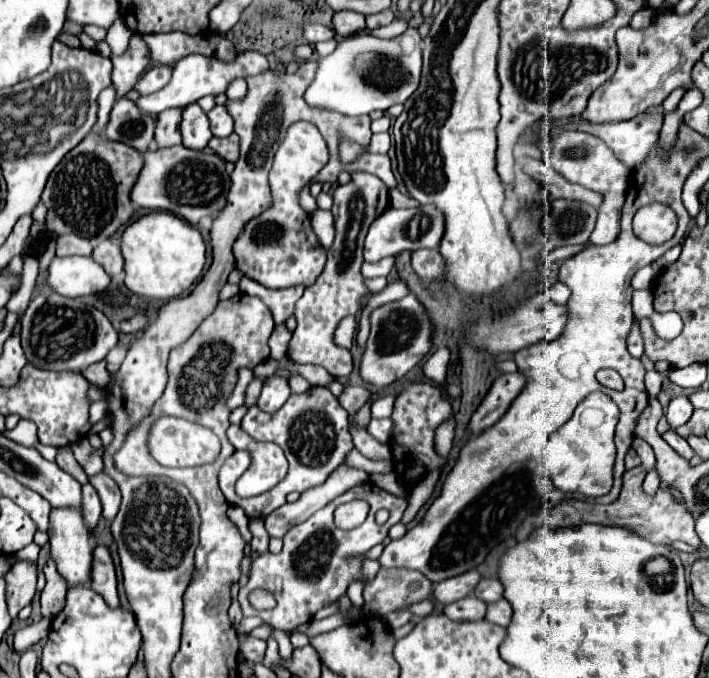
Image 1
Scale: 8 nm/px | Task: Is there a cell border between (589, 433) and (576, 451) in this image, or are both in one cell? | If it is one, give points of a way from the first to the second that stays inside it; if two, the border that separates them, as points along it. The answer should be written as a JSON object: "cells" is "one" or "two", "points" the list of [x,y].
{"cells":"one","points":[[581,442]]}

